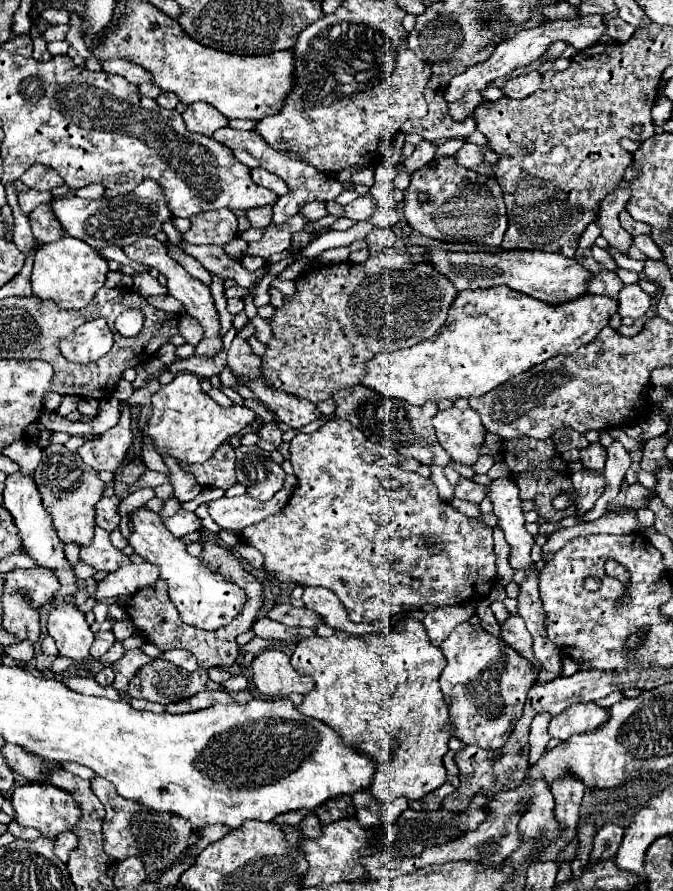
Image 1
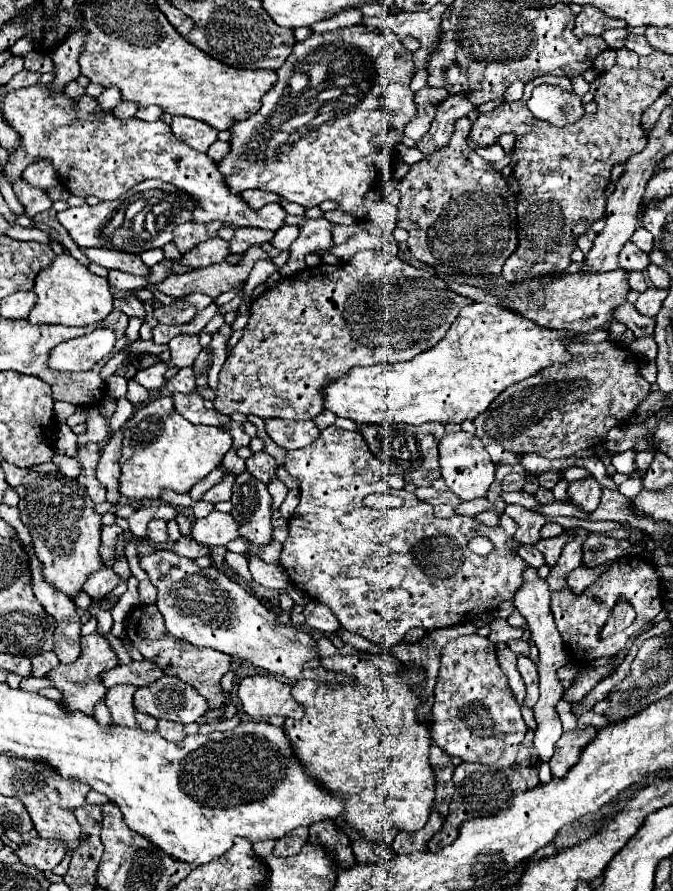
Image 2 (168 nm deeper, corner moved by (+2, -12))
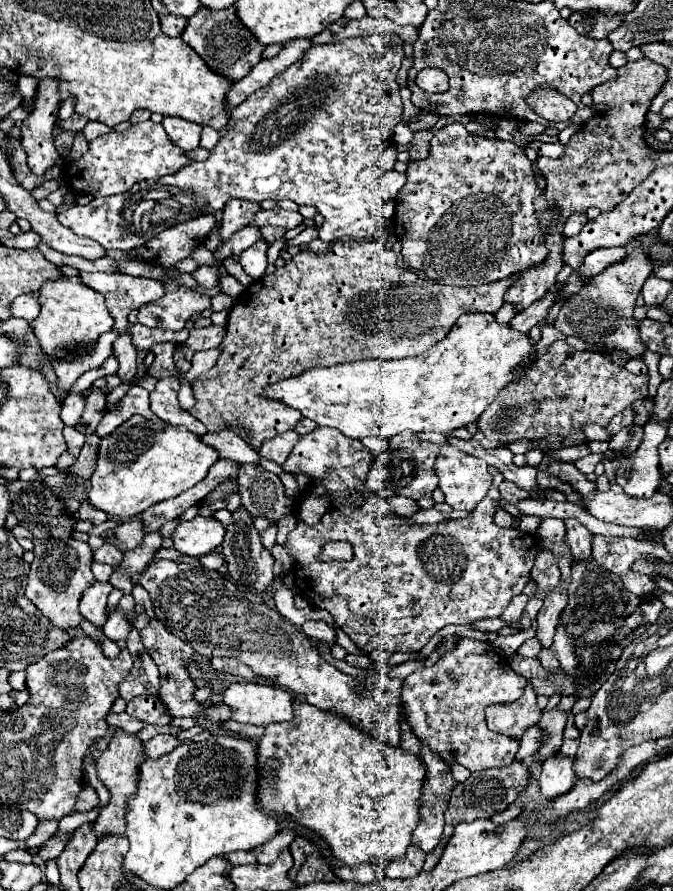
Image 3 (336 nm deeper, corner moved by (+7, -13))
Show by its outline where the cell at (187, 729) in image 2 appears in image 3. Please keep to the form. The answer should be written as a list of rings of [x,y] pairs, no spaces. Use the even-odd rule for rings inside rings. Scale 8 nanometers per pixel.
[[[156,735],[154,739],[144,743],[144,757],[146,759],[156,759],[164,753],[170,753],[178,745],[182,745],[182,743],[178,739],[174,739],[174,735]]]

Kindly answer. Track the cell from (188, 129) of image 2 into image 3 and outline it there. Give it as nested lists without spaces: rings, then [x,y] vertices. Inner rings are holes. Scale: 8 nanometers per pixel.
[[[164,117],[162,119],[162,125],[168,133],[168,139],[188,151],[188,149],[196,149],[198,147],[198,141],[200,141],[200,131],[202,131],[202,125],[196,125],[192,121],[186,121],[186,119],[176,119],[176,117]]]

